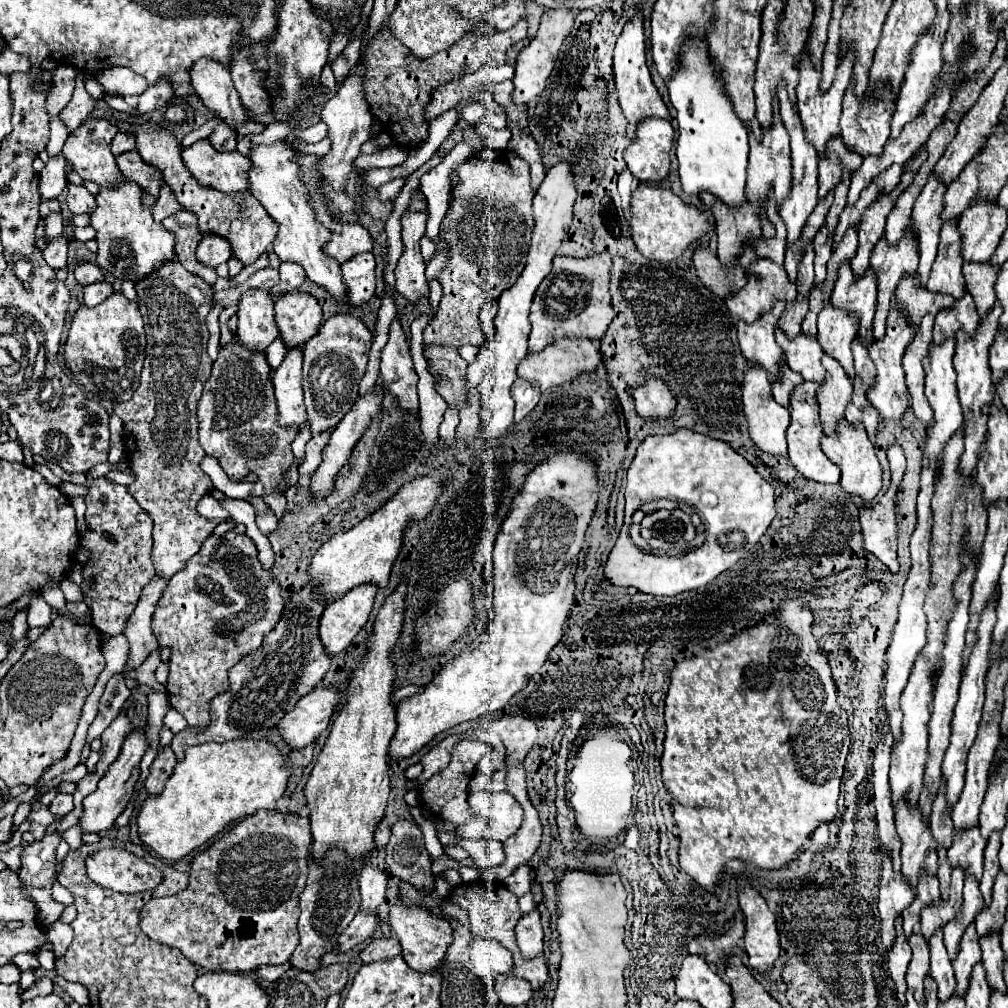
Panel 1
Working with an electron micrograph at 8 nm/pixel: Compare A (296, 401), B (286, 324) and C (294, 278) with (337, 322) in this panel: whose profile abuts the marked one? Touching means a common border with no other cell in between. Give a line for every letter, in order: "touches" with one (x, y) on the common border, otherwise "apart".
A: touches (302, 384)
B: touches (313, 335)
C: apart

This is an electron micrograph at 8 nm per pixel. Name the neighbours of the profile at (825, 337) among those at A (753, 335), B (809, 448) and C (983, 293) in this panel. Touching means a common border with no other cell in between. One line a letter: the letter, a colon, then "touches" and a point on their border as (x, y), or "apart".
A: apart
B: apart
C: apart

